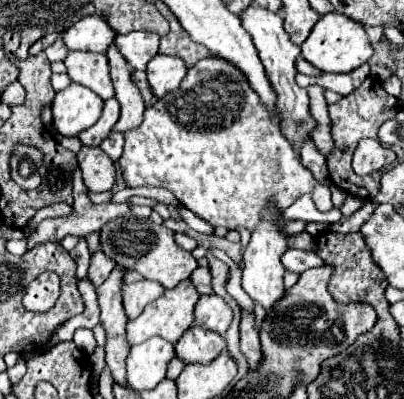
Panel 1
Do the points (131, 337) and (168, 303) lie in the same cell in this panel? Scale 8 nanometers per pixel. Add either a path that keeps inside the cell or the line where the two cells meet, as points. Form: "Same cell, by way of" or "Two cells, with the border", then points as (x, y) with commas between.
Same cell, by way of (151, 321)

